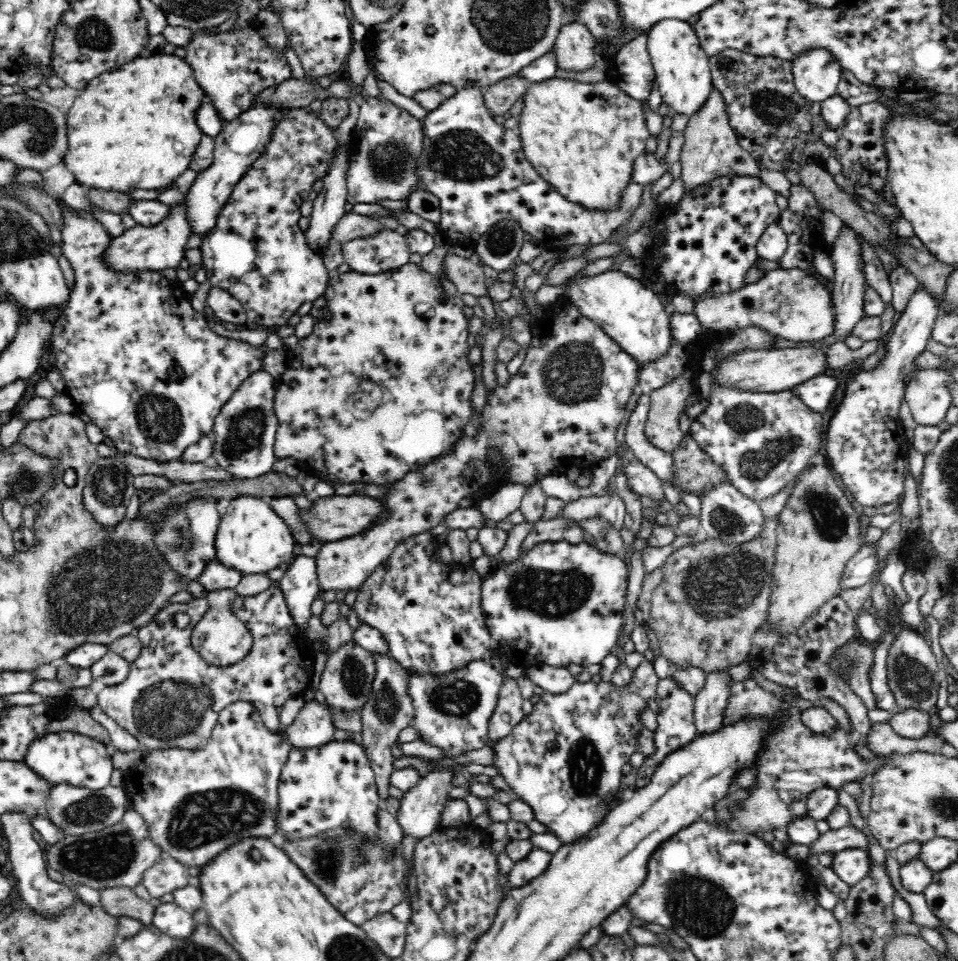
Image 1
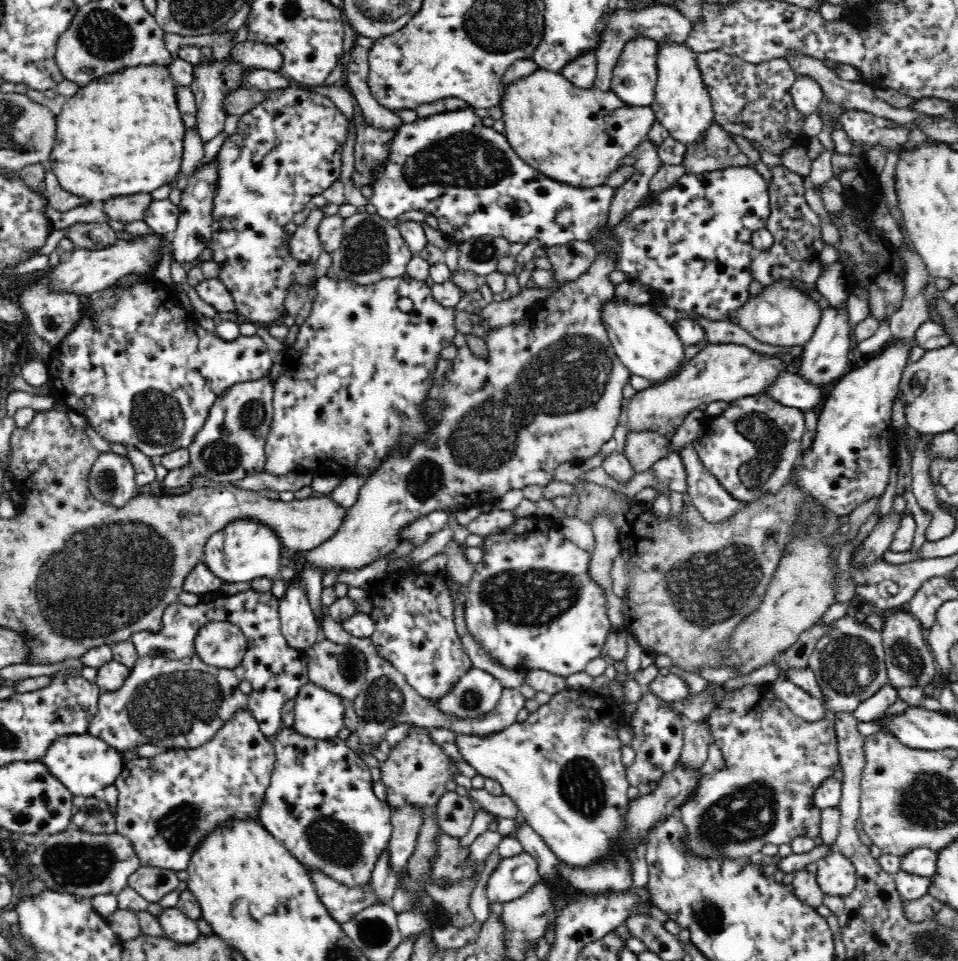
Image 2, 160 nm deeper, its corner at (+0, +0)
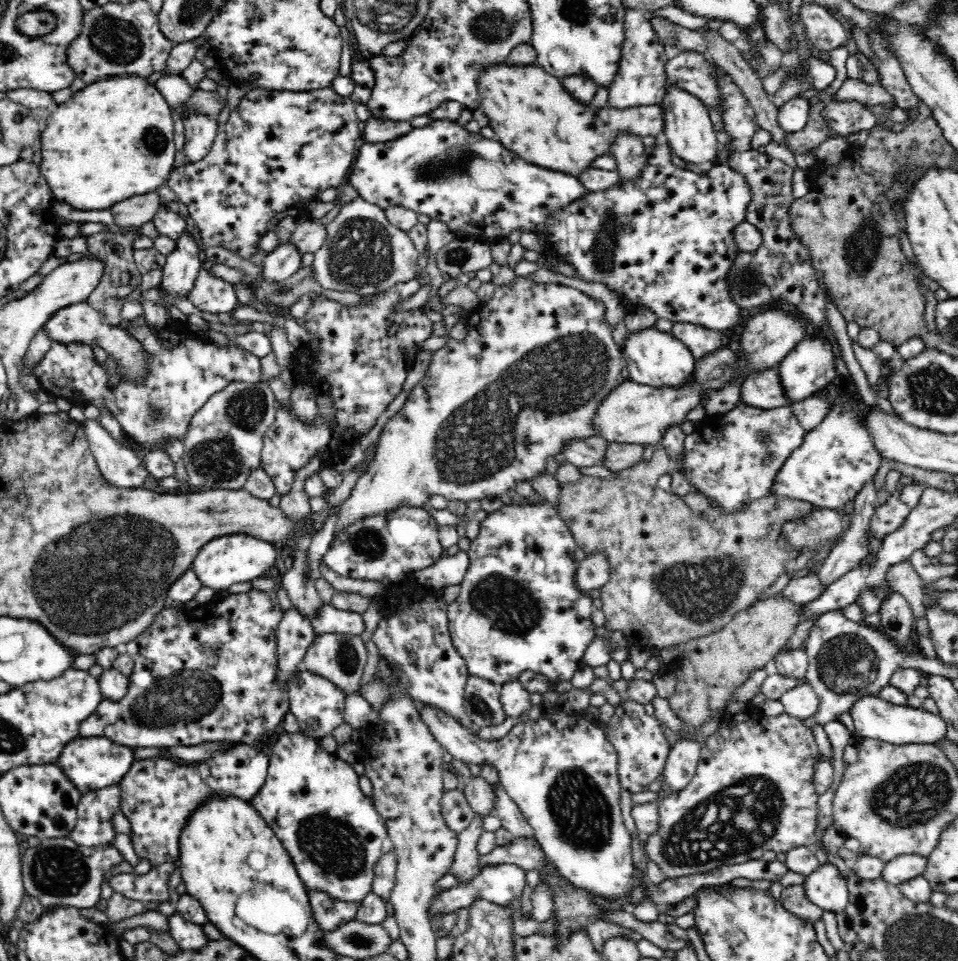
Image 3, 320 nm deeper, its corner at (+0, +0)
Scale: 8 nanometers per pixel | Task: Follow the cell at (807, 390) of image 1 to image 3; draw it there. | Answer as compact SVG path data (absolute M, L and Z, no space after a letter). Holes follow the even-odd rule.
M774 365L771 369L752 373L741 384L738 401L748 407L766 410L791 406L792 404L788 403L784 389L780 385L778 368L780 365Z

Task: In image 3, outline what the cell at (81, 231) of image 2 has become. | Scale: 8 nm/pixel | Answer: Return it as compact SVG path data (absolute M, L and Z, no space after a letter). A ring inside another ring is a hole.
M151 221L140 228L130 228L123 235L106 231L87 237L88 252L103 262L102 269L104 269L104 274L102 274L98 286L90 292L90 296L88 296L86 301L95 310L100 311L104 316L105 322L109 325L118 325L122 321L120 311L123 308L122 306L124 306L124 302L131 298L132 290L137 288L142 282L142 276L136 269L136 262L134 262L133 257L133 243L141 236L146 236L154 241L161 234L157 231L154 222Z

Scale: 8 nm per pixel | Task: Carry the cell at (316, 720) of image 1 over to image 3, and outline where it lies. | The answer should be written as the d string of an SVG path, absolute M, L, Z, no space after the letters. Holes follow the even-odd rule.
M303 668L296 672L296 676L294 676L290 682L291 686L287 690L289 710L298 720L304 736L321 740L344 723L344 692L338 688L338 686L335 686L334 683L330 682L329 679L323 678Z

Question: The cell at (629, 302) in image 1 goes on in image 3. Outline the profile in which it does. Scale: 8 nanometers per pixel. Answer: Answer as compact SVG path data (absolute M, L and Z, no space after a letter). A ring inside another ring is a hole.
M656 328L630 334L624 342L623 356L627 362L629 380L638 384L670 387L670 389L683 389L691 383L697 363L690 349L682 341L674 337L672 333L660 332Z

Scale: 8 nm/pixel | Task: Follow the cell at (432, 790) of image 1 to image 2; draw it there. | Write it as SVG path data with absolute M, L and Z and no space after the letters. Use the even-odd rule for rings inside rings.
M402 806L400 810L391 812L391 823L393 826L388 851L388 865L398 876L404 870L410 854L414 852L416 834L420 830L422 817L420 811L413 806Z

